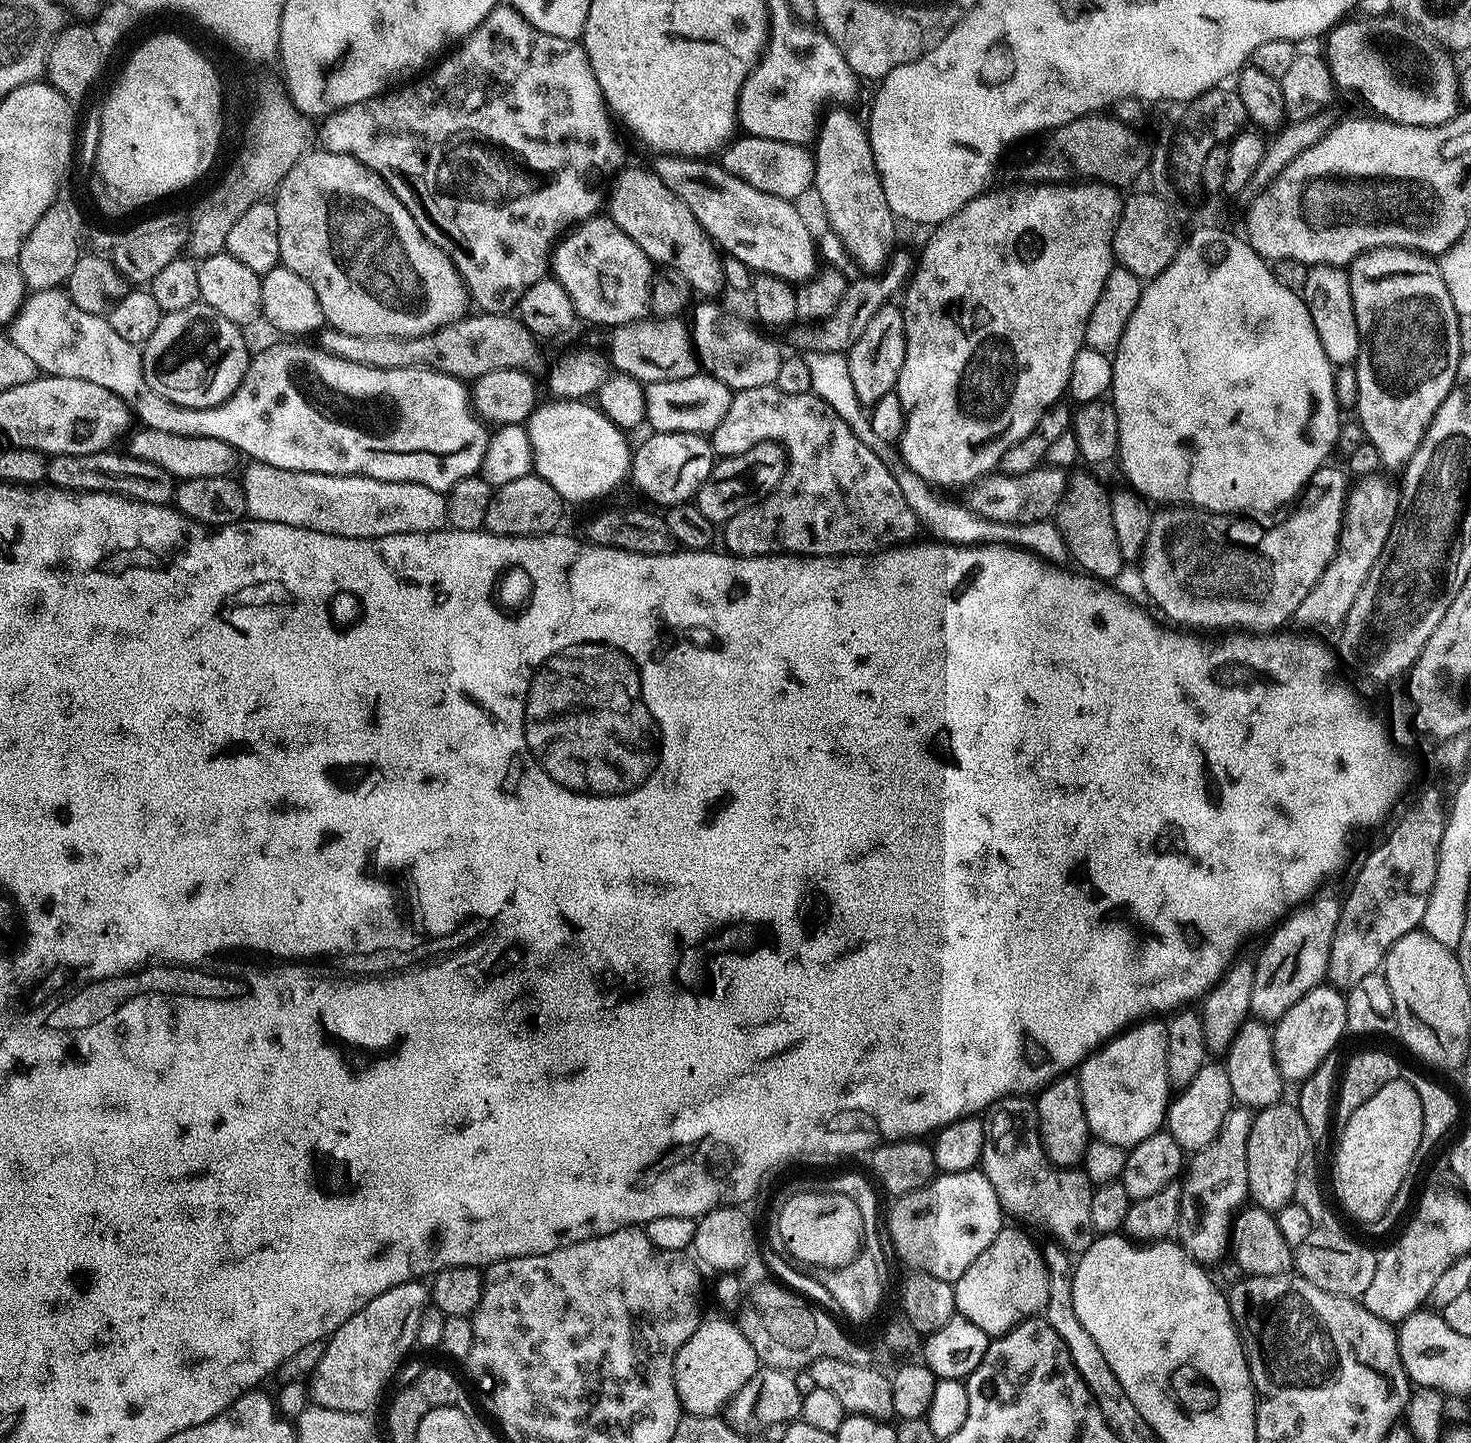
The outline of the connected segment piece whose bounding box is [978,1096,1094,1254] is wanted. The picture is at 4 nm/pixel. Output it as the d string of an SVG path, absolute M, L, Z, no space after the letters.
M1004 1096L986 1109L984 1122L984 1145L982 1158L978 1168L986 1178L990 1178L990 1186L994 1186L994 1194L998 1194L1000 1207L1009 1217L1017 1216L1025 1225L1037 1224L1045 1228L1053 1236L1057 1245L1063 1246L1069 1253L1085 1252L1092 1244L1094 1233L1090 1222L1090 1198L1094 1186L1088 1181L1083 1170L1076 1168L1057 1168L1048 1161L1044 1147L1040 1141L1040 1127L1036 1125L1036 1105L1024 1096Z

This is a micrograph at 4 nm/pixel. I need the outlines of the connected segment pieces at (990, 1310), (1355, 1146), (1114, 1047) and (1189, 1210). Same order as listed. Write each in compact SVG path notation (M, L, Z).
M1005 1226L1000 1233L970 1262L962 1278L954 1282L956 1311L990 1338L1005 1336L1023 1320L1039 1317L1048 1307L1052 1274L1045 1253L1023 1232L1025 1229Z
M1403 1078L1386 1082L1378 1094L1373 1094L1367 1102L1362 1102L1350 1118L1343 1121L1340 1132L1340 1145L1336 1148L1336 1165L1332 1168L1332 1188L1336 1191L1336 1200L1344 1207L1348 1216L1372 1224L1388 1212L1388 1207L1396 1200L1404 1179L1411 1173L1410 1160L1414 1158L1422 1138L1422 1105L1414 1086Z
M1148 1018L1113 1036L1084 1059L1078 1079L1088 1131L1095 1139L1129 1149L1165 1127L1170 1103L1167 1045L1167 1023L1160 1018Z
M1233 1107L1226 1114L1214 1142L1191 1153L1187 1161L1179 1185L1180 1218L1175 1235L1180 1247L1185 1248L1188 1255L1201 1266L1216 1264L1227 1252L1229 1255L1233 1223L1249 1199L1246 1142L1250 1142L1253 1115L1251 1108Z

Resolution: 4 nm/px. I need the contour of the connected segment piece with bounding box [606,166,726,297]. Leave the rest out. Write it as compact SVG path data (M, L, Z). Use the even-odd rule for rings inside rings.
M628 166L615 177L611 188L606 200L607 215L648 255L653 265L669 264L672 267L669 269L686 281L697 297L716 296L725 291L721 253L698 218L694 218L690 206L686 206L670 186L662 183L649 169L647 172L644 168Z

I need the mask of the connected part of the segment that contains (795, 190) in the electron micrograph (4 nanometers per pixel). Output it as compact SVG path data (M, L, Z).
M741 135L723 149L722 167L742 182L783 200L799 201L804 191L813 187L816 179L816 161L805 145L774 142L770 138Z

